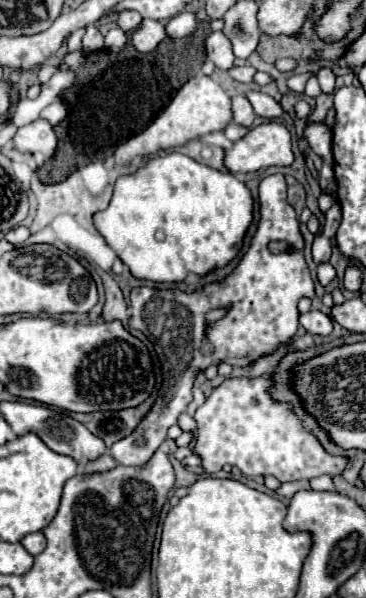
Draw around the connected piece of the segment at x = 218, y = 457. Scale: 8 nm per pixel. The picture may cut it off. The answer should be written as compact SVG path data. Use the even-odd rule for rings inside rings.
M269 376L261 378L227 378L223 380L213 394L205 400L203 406L197 408L195 412L195 448L193 454L201 458L201 468L207 474L219 472L225 464L237 466L245 476L275 476L279 482L293 482L293 480L309 480L321 474L337 476L343 472L347 458L337 458L329 456L321 444L301 428L301 422L295 418L291 408L287 404L279 404L271 400L269 394Z

